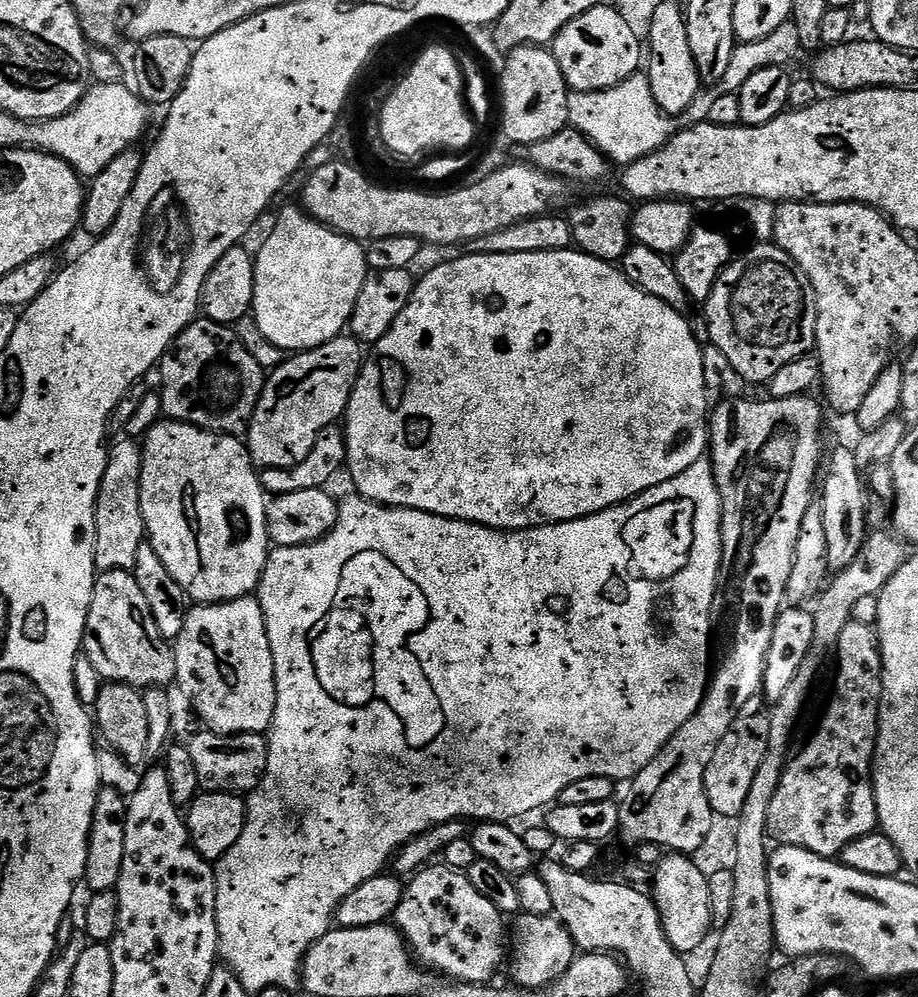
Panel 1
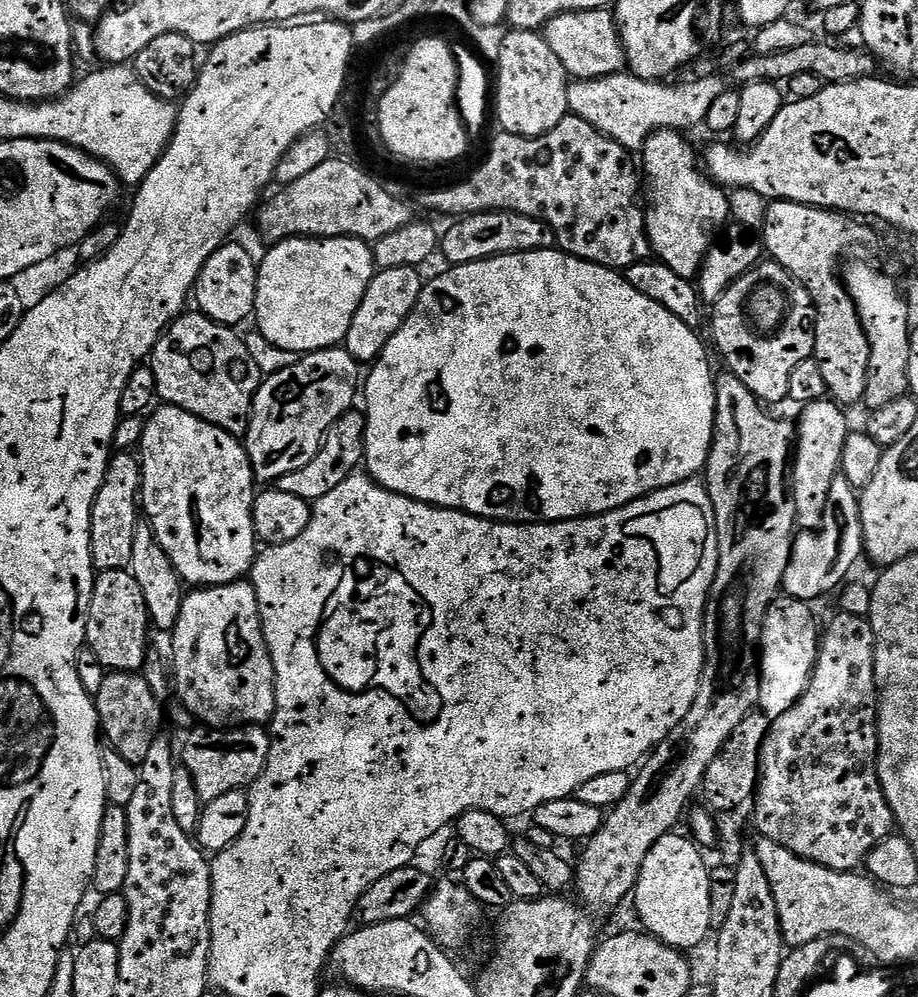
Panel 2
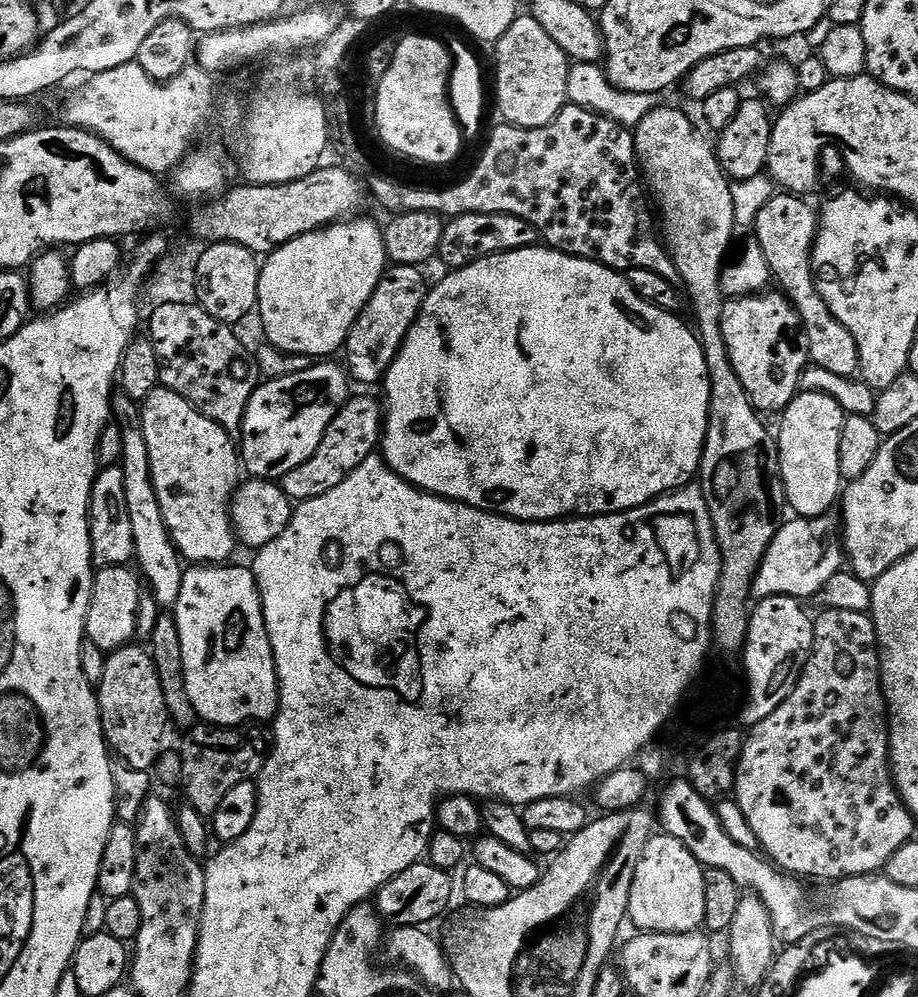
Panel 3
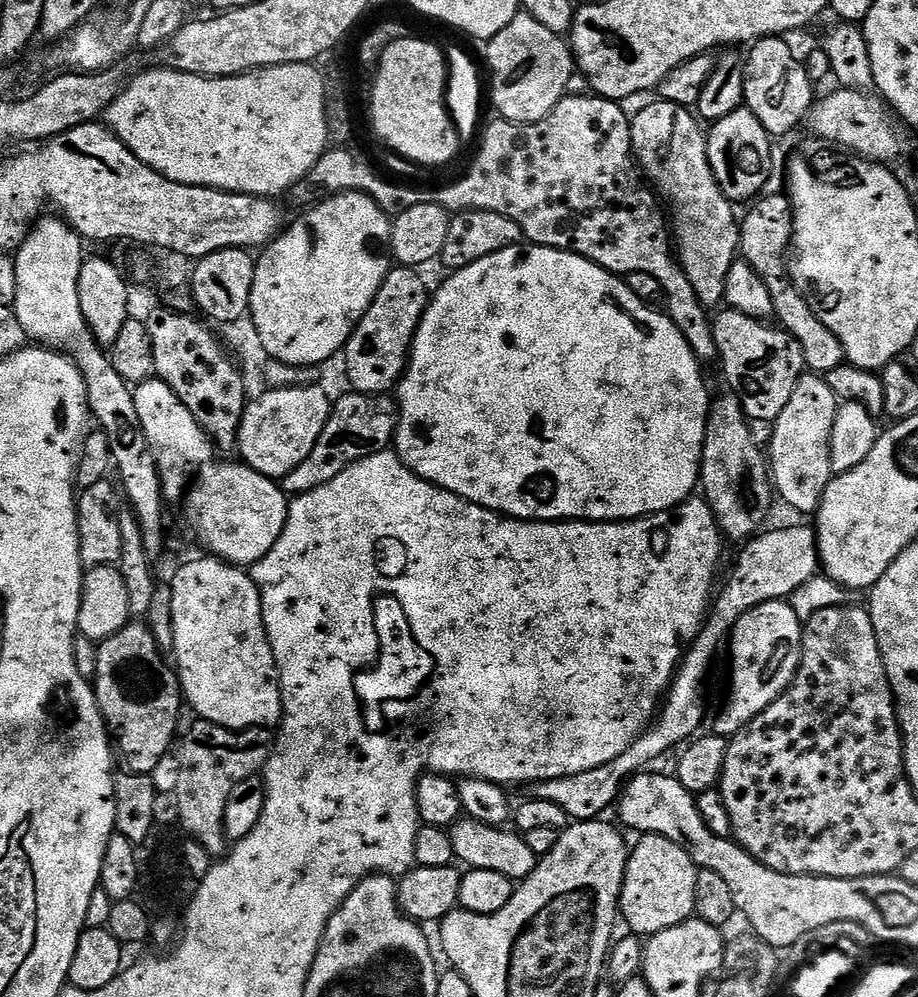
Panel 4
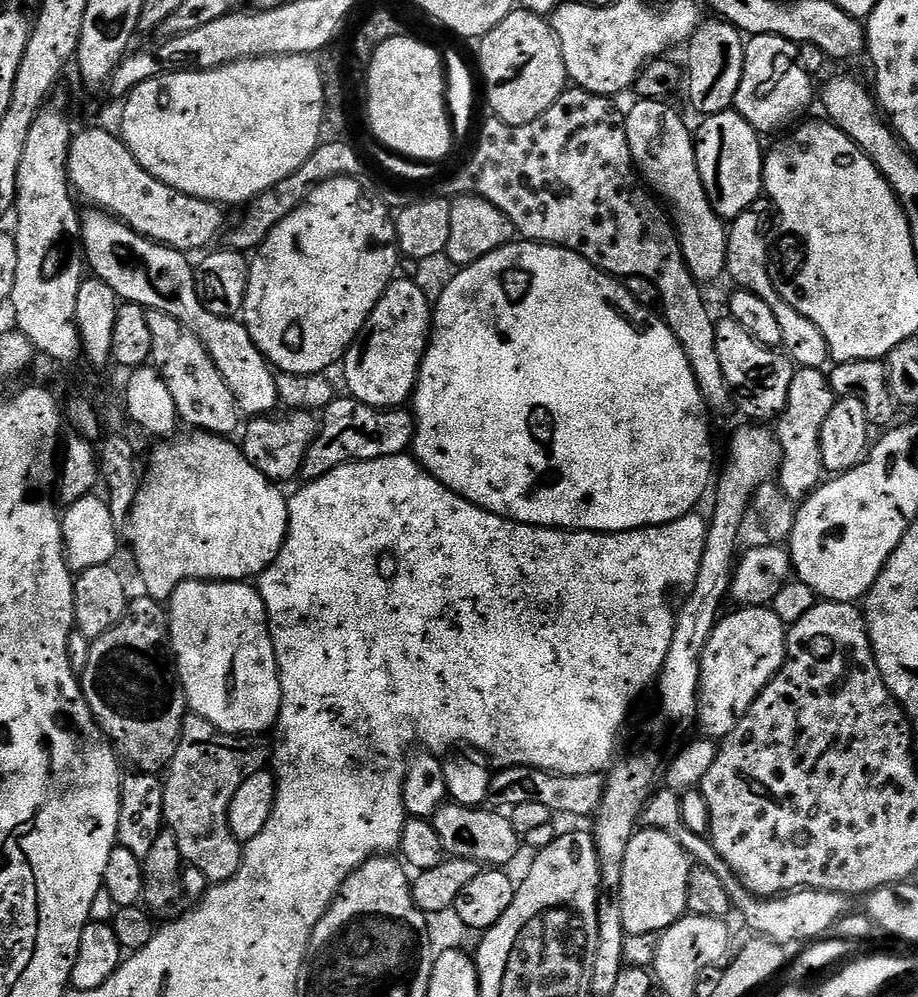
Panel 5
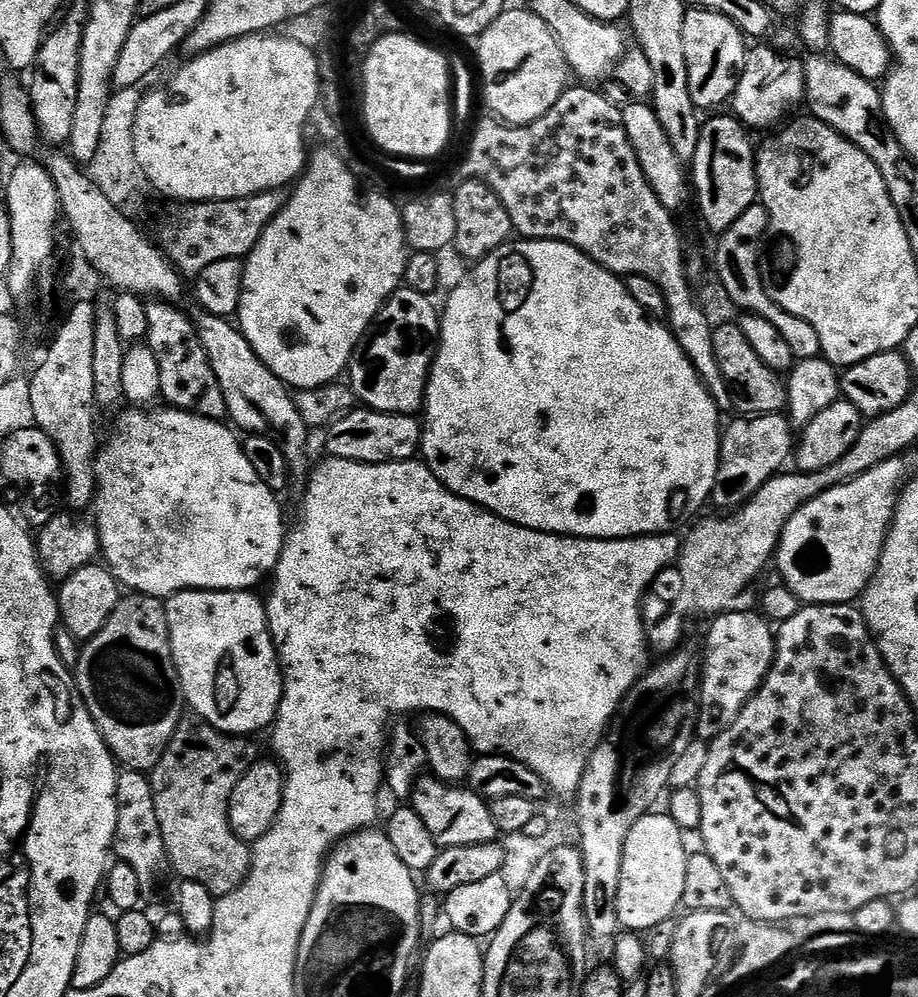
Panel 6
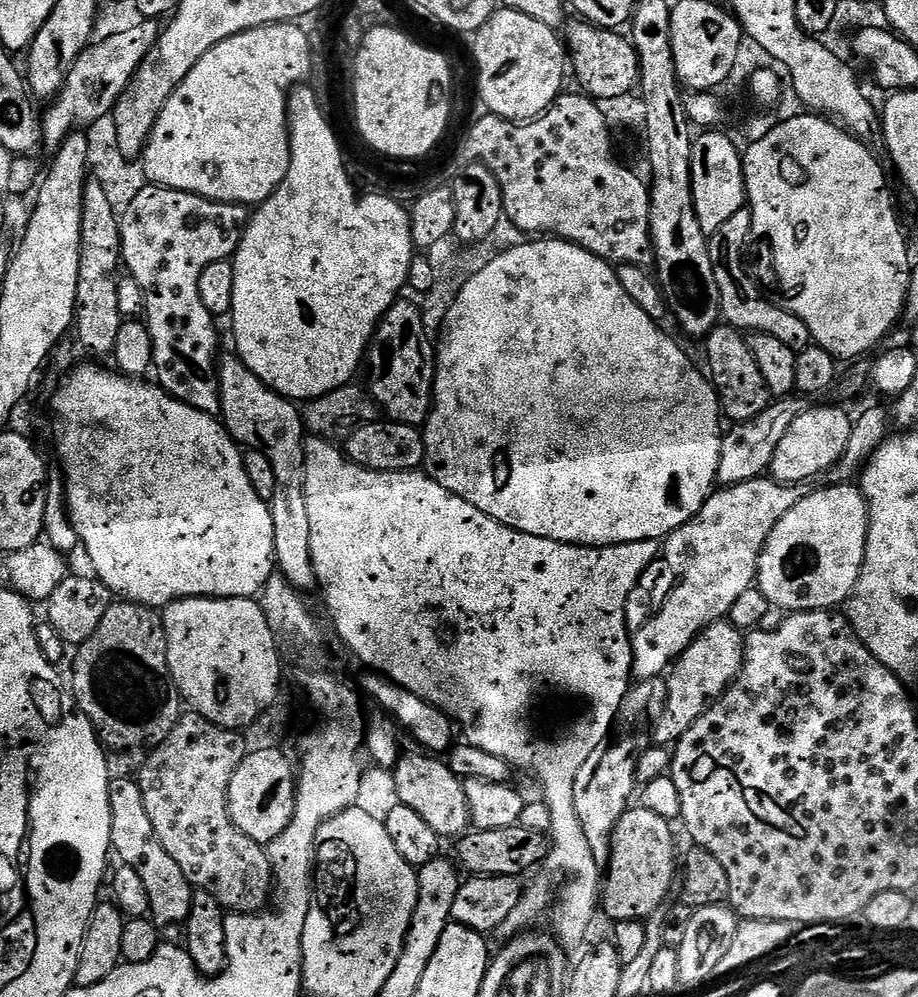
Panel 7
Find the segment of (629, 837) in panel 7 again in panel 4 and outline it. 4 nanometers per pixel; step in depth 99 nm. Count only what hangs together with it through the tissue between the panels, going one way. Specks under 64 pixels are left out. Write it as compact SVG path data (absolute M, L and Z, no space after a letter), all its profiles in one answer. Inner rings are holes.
M641 835L628 853L624 885L620 891L619 915L628 923L627 931L641 938L670 930L682 922L693 919L696 911L694 886L697 866L670 838Z

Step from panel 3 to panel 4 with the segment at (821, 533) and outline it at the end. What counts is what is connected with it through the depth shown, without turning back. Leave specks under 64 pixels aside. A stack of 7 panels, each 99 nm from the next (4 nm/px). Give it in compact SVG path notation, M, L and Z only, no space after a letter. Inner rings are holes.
M811 527L776 528L773 532L768 531L761 531L741 547L745 548L741 550L724 589L721 592L719 589L711 605L710 615L704 621L704 627L691 644L686 659L681 663L670 685L666 707L655 717L654 722L647 725L646 731L637 736L635 742L621 756L616 756L614 762L606 762L606 766L595 767L594 770L583 771L582 774L544 780L531 785L530 794L533 799L560 806L569 819L576 822L599 819L606 814L604 812L611 804L613 807L619 801L625 784L633 776L655 765L652 763L659 756L666 755L671 748L679 749L701 731L699 728L704 720L704 708L700 705L700 679L708 672L712 651L715 648L723 649L727 645L732 627L736 625L738 618L742 618L742 614L771 600L788 600L803 583L810 582L821 571L820 553L816 550L816 533Z

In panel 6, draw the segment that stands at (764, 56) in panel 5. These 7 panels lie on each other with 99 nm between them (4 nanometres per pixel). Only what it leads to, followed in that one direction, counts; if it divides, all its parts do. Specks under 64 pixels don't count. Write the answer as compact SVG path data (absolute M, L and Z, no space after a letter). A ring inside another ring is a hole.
M752 47L745 53L744 69L732 99L733 113L751 129L766 128L780 121L805 99L804 65L766 47Z

